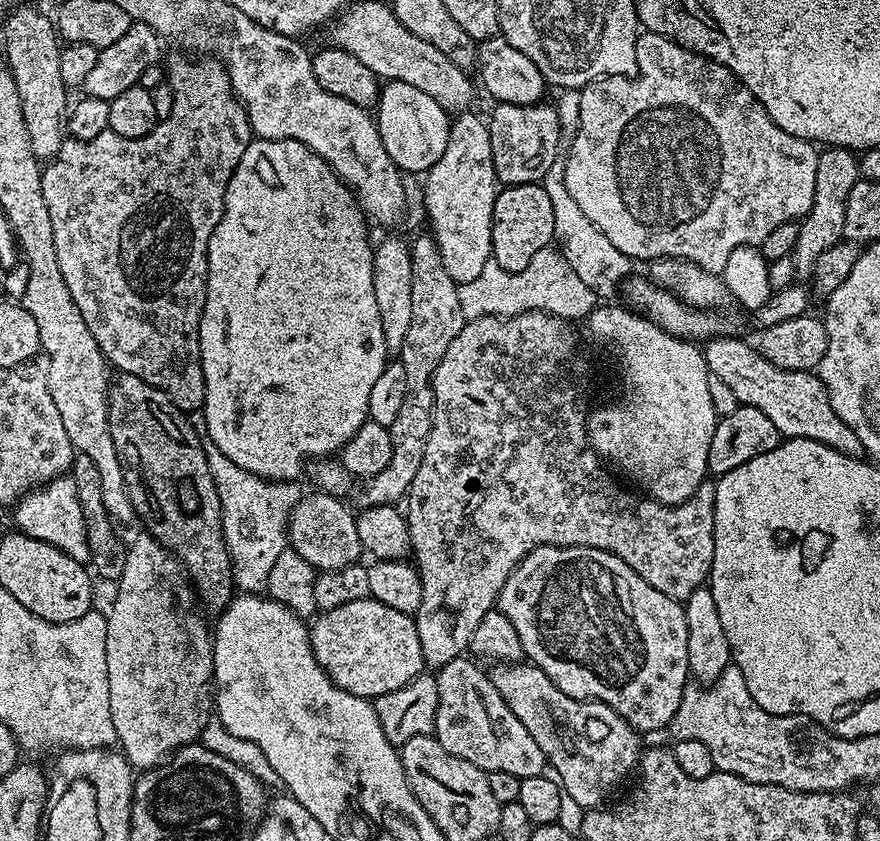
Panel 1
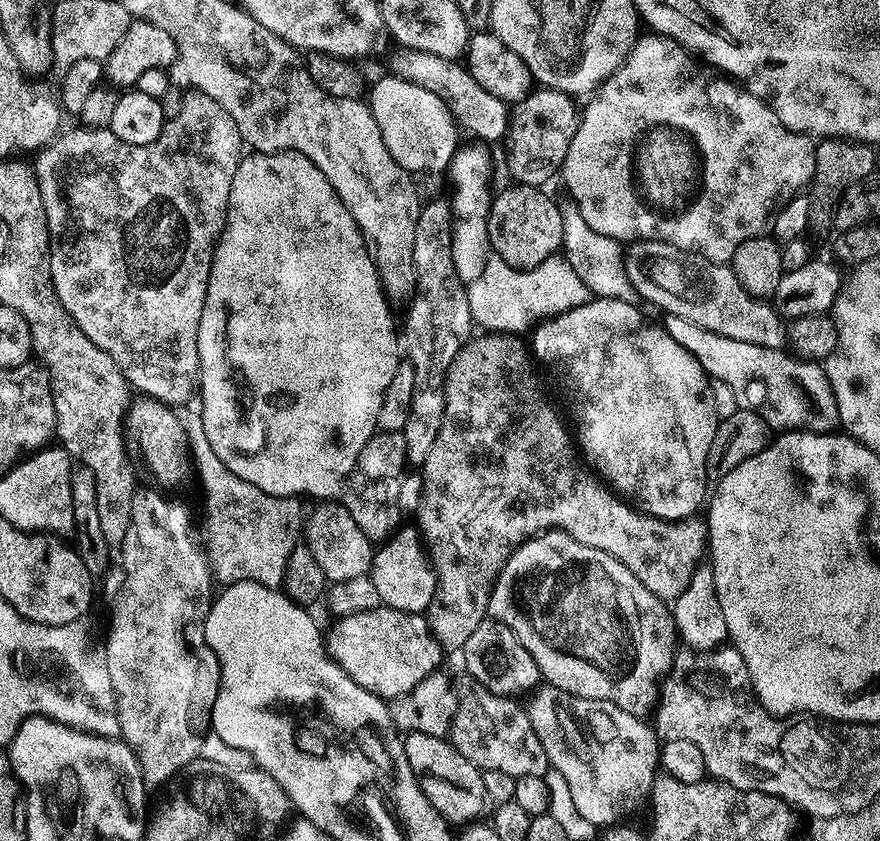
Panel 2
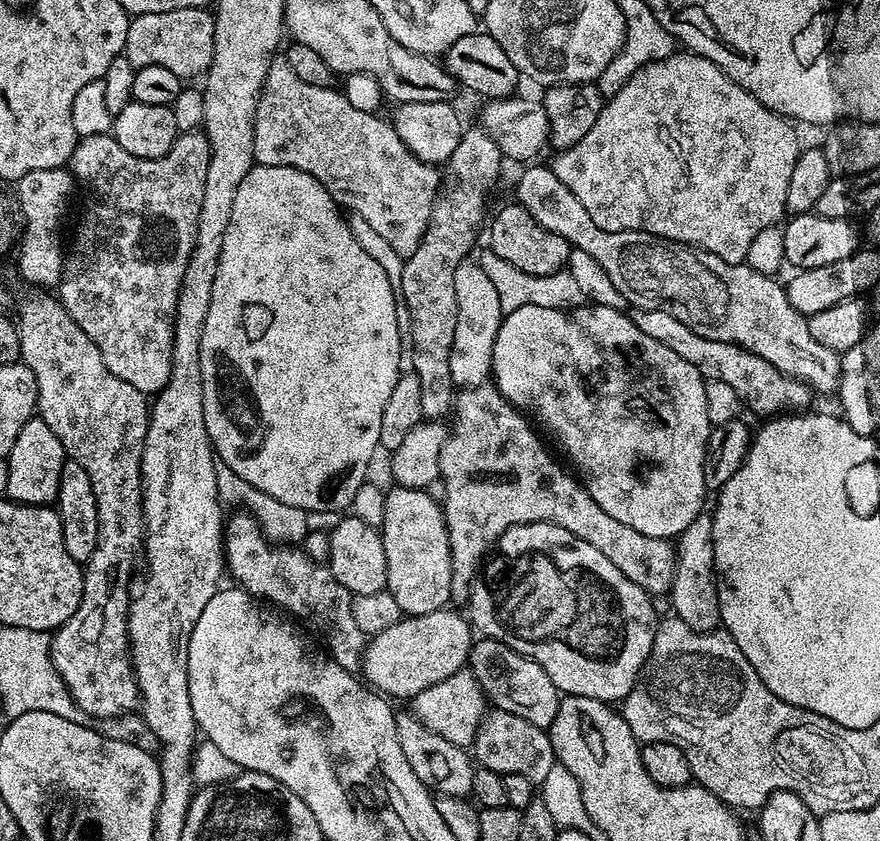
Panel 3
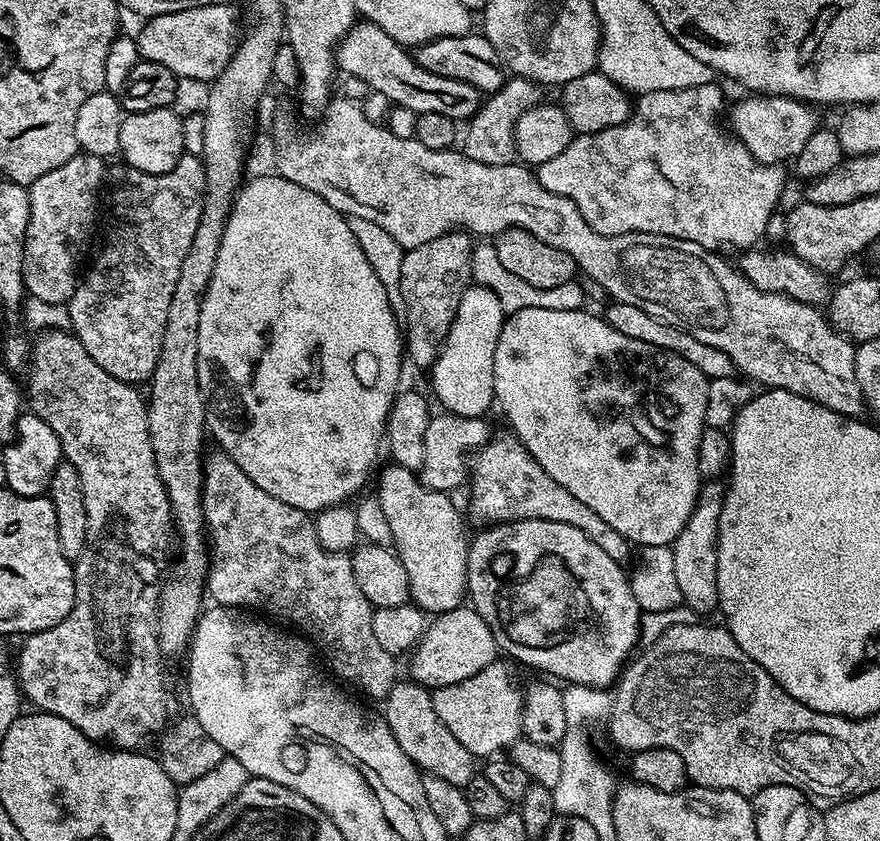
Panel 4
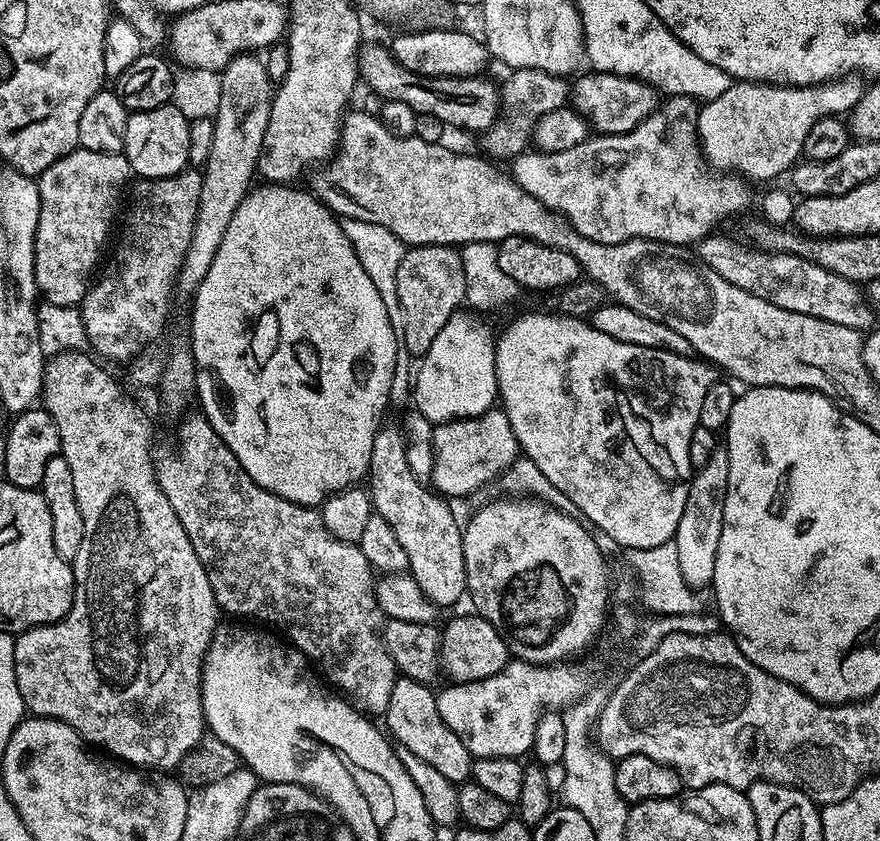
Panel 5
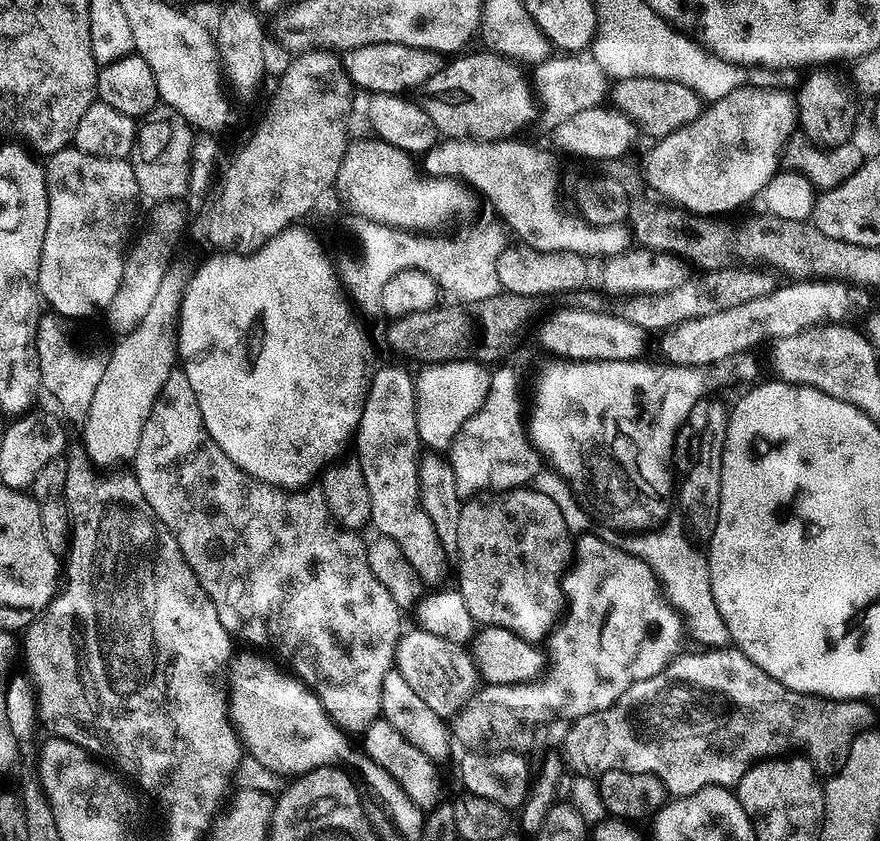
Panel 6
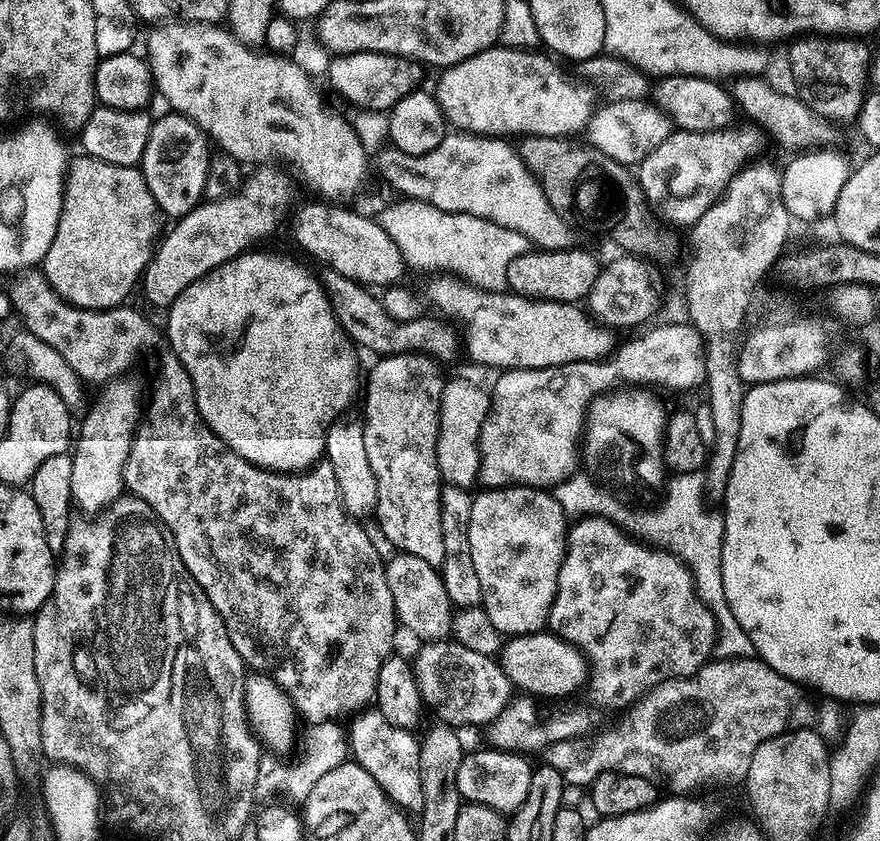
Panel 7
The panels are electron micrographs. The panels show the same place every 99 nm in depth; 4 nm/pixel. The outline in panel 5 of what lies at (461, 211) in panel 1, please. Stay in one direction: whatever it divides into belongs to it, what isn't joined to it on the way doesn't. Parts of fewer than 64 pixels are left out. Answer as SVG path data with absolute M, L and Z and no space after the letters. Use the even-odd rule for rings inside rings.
M457 314L450 318L450 322L446 322L446 326L442 326L442 330L438 333L438 338L434 338L434 342L430 342L430 350L426 350L426 354L419 361L420 369L416 372L416 408L415 411L430 421L431 424L444 424L447 420L468 420L471 416L481 416L493 407L498 400L498 389L496 386L496 340L494 334L478 321L465 314Z

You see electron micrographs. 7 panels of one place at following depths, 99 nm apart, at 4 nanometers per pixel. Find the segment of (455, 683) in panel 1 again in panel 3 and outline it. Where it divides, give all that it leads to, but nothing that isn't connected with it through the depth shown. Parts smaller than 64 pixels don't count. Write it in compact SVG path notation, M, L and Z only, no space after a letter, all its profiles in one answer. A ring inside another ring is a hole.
M499 710L485 715L476 732L472 754L481 767L494 770L503 776L510 773L522 774L535 784L541 784L552 766L558 762L553 752L552 740L545 729L538 728L517 715Z

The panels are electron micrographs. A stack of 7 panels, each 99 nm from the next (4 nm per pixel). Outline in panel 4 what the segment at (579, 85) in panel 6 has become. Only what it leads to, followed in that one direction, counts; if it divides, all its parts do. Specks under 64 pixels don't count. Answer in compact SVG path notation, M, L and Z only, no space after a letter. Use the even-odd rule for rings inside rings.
M512 76L505 79L504 85L497 92L491 93L481 103L478 111L467 121L466 127L468 129L462 132L462 138L464 134L464 145L462 145L464 155L474 158L474 162L482 162L490 166L502 166L503 164L513 163L517 159L516 139L514 138L516 119L527 108L534 108L537 104L541 103L542 96L540 96L540 92L542 92L541 85L537 84L535 80L528 80L524 76Z

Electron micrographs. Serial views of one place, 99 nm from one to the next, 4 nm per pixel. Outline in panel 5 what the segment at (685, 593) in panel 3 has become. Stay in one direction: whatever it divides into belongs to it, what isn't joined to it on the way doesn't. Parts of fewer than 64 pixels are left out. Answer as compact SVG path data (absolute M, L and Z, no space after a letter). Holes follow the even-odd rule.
M717 446L714 454L706 462L706 466L695 469L692 478L688 482L686 494L686 510L682 510L682 522L678 522L678 530L674 537L674 543L678 546L678 566L682 569L682 576L686 582L695 589L711 585L714 578L714 558L718 558L718 538L722 538L722 510L726 506L726 494L730 482L730 458L727 447Z

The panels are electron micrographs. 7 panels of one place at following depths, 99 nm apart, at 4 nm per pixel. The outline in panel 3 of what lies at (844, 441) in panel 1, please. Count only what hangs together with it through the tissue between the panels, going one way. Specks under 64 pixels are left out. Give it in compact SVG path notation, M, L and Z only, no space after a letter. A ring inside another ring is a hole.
M632 308L630 315L638 330L655 338L657 342L662 342L662 346L670 346L670 350L674 350L678 358L686 358L686 362L690 362L690 366L694 366L694 370L698 370L705 381L721 380L750 411L757 412L760 418L775 418L793 410L807 409L811 405L808 403L814 399L814 393L808 385L782 374L782 370L770 366L766 358L758 358L758 354L750 354L750 350L734 346L730 342L702 338L702 334L694 334L690 326L682 326L682 322L678 322L674 314L666 314L666 310Z

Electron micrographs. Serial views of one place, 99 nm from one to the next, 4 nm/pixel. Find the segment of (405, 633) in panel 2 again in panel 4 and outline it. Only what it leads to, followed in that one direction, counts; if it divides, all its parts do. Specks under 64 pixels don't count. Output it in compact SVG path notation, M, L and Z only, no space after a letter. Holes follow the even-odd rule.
M461 606L449 612L439 613L436 620L424 629L424 638L411 649L412 672L411 679L424 685L429 690L442 686L450 686L454 682L462 682L466 678L474 678L486 666L497 663L498 649L496 639L486 626L484 619L471 606Z

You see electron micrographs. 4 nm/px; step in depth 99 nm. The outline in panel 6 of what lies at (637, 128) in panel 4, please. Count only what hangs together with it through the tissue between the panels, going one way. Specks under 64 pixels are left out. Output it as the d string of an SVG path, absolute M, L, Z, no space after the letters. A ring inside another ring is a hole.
M520 138L445 139L426 153L425 160L424 168L429 175L463 178L477 193L482 192L500 211L505 220L503 223L513 233L516 231L520 235L517 237L531 248L566 250L585 258L609 258L630 248L630 232L623 223L590 224L579 214L563 212L560 209L560 176L556 173L555 158L532 144L523 144Z

